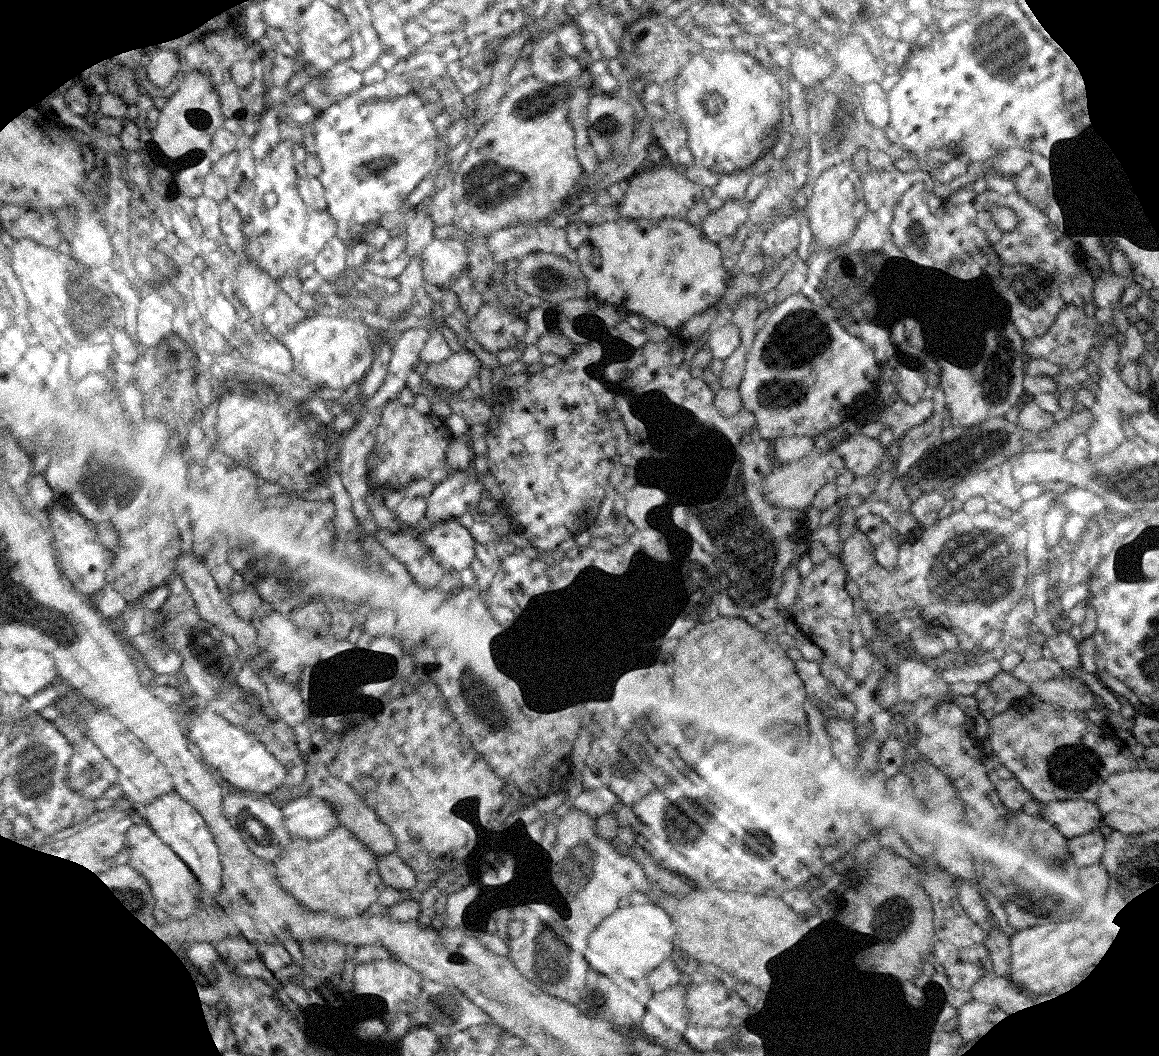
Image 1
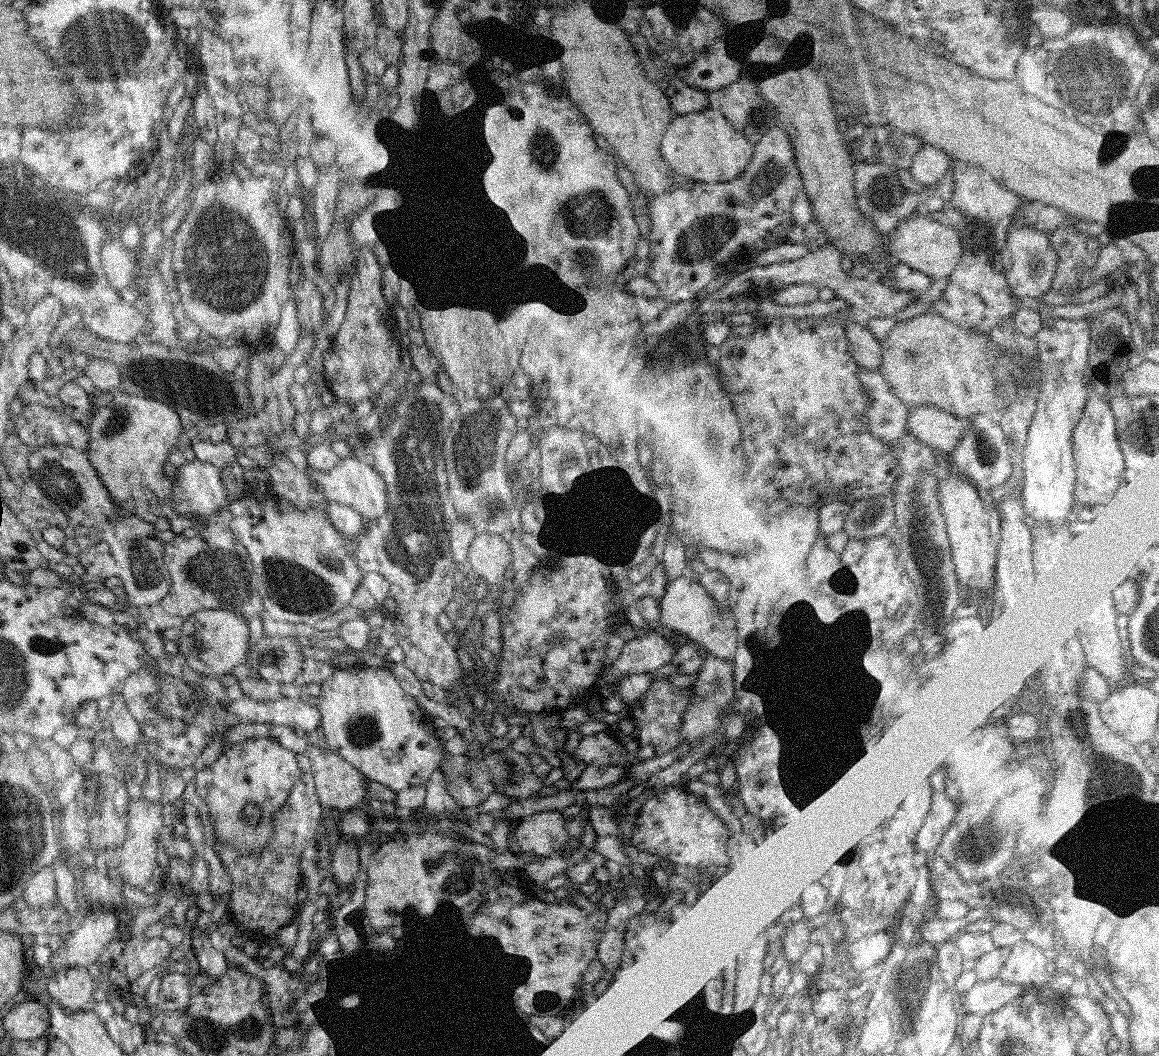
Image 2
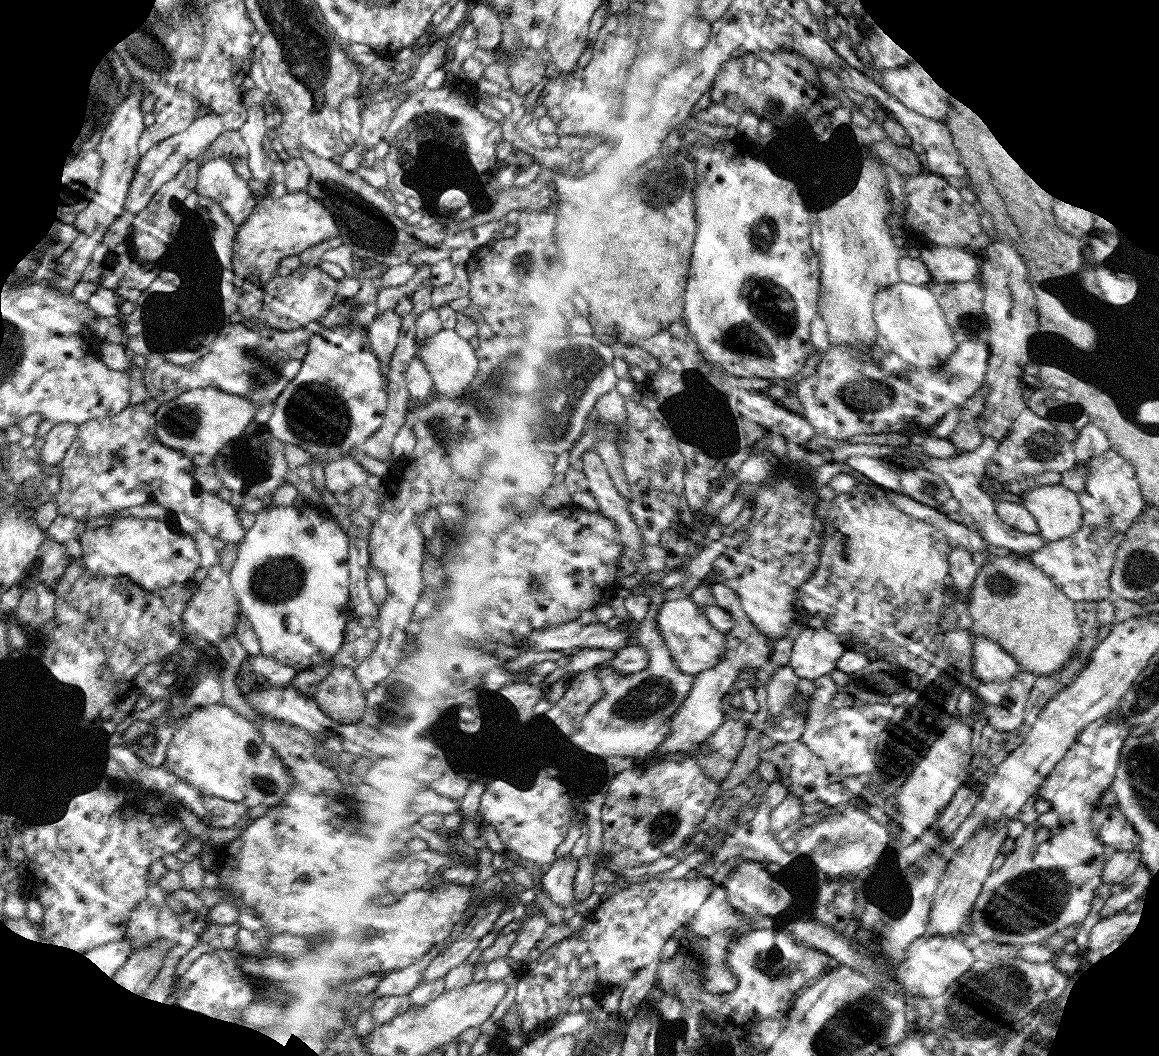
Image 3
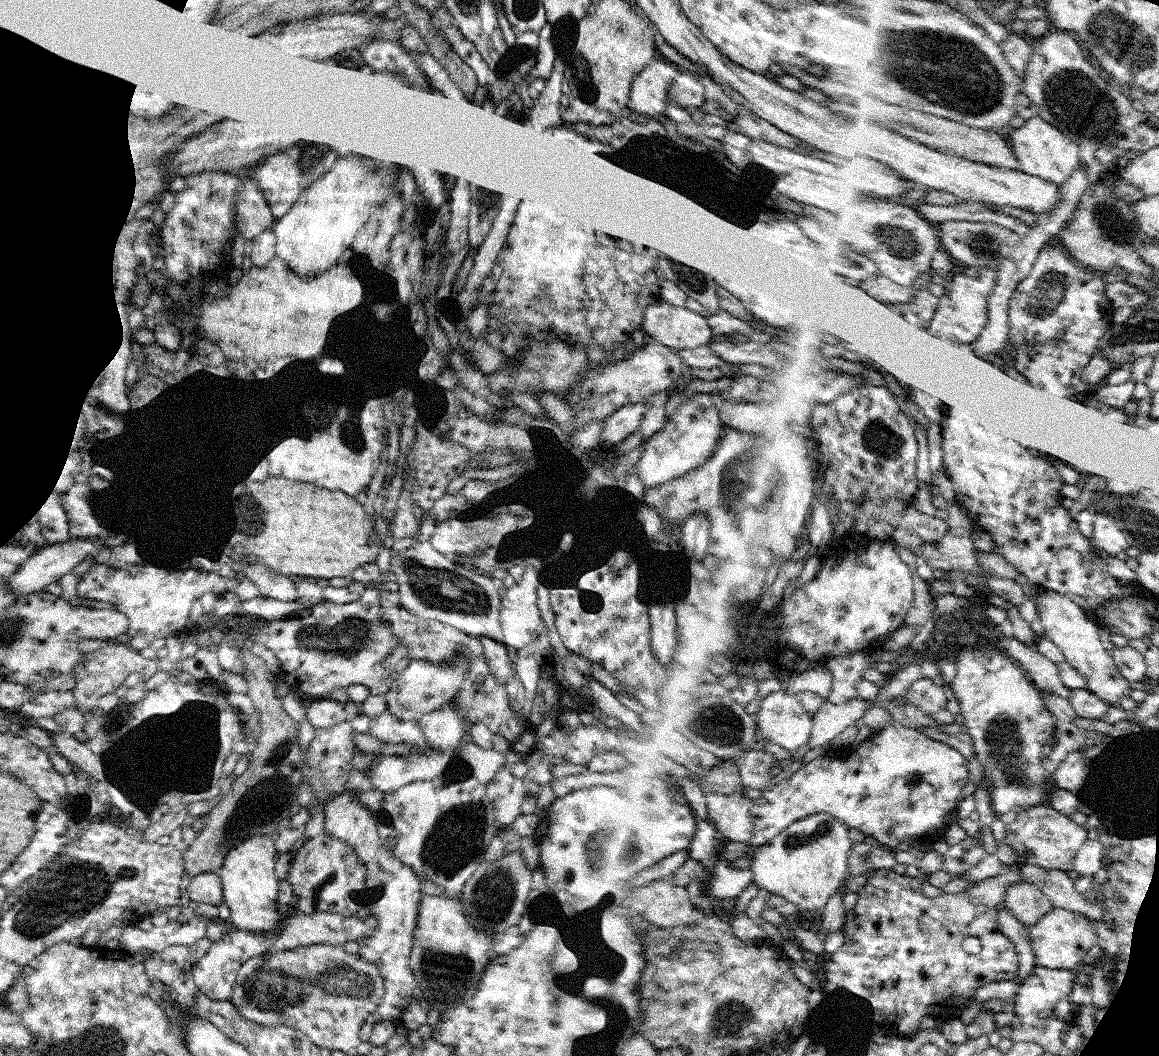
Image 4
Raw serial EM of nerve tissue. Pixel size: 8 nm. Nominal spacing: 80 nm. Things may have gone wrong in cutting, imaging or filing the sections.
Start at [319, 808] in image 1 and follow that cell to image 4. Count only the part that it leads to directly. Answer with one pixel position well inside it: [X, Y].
[650, 94]

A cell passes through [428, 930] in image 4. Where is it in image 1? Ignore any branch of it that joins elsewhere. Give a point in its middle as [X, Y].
[836, 204]

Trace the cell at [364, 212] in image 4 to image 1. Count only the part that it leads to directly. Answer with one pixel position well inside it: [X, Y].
[634, 941]

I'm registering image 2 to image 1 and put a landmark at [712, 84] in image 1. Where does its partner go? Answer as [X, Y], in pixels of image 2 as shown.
[248, 827]

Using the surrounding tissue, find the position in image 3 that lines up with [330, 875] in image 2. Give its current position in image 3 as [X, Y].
[156, 693]

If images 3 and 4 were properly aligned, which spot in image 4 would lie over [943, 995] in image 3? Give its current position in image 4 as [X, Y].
[1075, 147]

